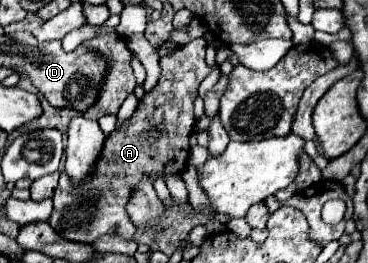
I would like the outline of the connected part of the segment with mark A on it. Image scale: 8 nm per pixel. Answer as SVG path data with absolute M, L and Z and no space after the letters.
M193 39L187 45L181 45L173 53L161 57L159 65L161 77L155 89L145 93L133 115L105 137L103 149L91 169L89 181L81 181L75 185L71 177L61 171L59 187L53 195L55 207L49 217L51 227L61 237L81 243L93 243L103 235L133 239L137 227L131 223L125 207L143 177L149 177L149 181L153 183L157 177L167 179L171 175L181 175L187 167L189 135L195 125L193 101L197 97L197 87L213 69L219 69L219 65L209 67L205 63L203 39Z

